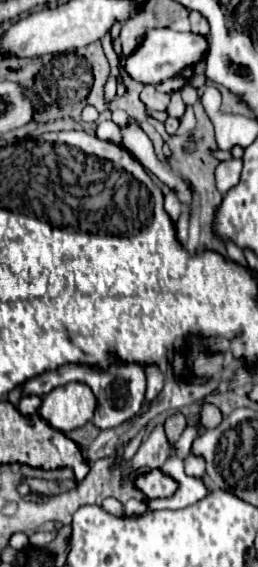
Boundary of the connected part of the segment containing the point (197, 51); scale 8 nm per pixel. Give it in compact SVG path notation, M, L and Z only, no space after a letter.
M154 28L154 30L146 30L142 42L134 48L130 56L126 56L124 70L132 80L144 86L146 84L156 86L168 78L174 78L184 66L196 66L196 62L206 54L208 54L206 38L200 38L198 34L192 32L176 32L172 28Z

